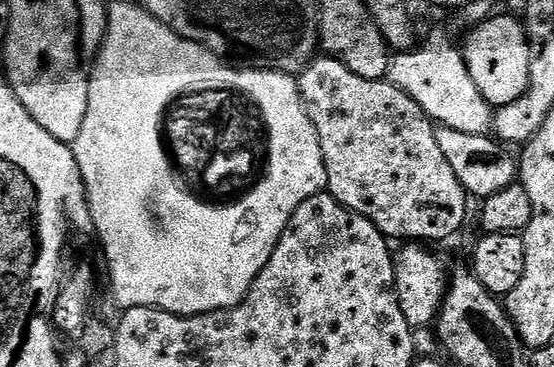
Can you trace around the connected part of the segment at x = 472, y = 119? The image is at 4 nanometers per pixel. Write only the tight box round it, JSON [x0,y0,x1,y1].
[387,30,492,135]

